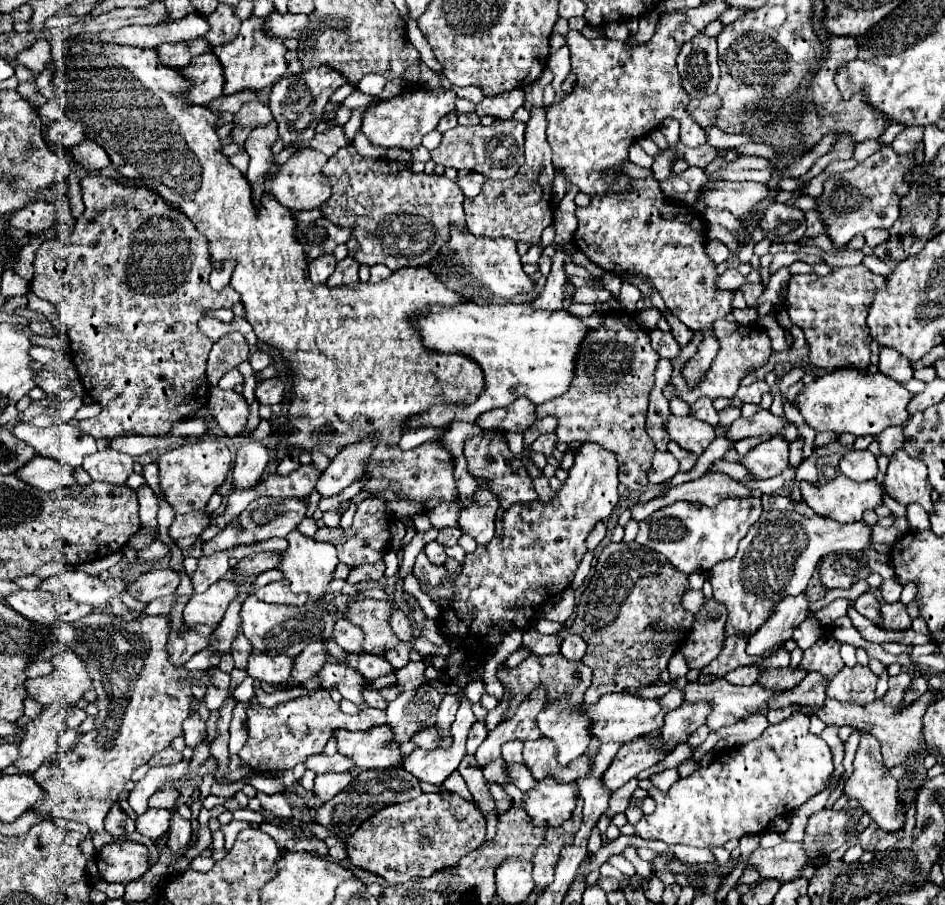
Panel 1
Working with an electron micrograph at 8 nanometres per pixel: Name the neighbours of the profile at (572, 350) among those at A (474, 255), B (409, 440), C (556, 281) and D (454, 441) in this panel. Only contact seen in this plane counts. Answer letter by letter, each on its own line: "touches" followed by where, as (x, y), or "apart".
A: touches (489, 304)
B: touches (421, 427)
C: touches (541, 309)
D: touches (462, 421)

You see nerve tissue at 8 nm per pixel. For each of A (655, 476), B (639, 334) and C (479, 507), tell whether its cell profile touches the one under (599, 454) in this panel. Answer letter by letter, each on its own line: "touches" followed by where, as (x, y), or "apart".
A: apart
B: touches (609, 451)
C: touches (493, 534)

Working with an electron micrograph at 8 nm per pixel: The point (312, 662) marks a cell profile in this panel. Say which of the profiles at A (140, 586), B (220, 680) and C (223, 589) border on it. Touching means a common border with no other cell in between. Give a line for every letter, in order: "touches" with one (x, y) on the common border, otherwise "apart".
A: apart
B: apart
C: apart

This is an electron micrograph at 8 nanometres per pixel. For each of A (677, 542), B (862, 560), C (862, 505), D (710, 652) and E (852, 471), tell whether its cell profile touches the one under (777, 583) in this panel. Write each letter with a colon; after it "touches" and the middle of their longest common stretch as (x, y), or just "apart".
A: touches (738, 544)
B: touches (839, 551)
C: touches (837, 520)
D: touches (726, 612)
E: apart

